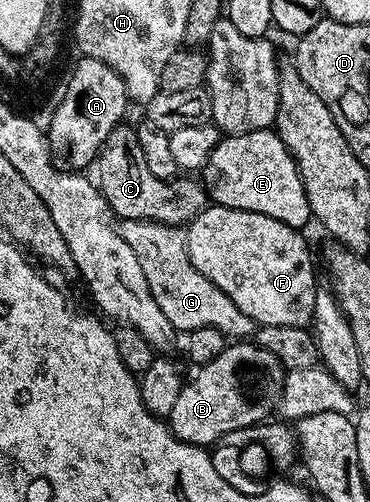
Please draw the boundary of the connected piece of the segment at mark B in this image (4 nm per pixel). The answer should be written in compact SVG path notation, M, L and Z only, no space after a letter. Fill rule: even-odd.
M254 341L231 342L214 361L201 364L197 371L198 376L191 383L190 380L183 382L180 398L172 409L168 426L180 441L204 448L217 444L221 435L227 435L236 429L265 424L271 418L269 415L275 414L287 373L279 359L272 357L268 349L258 346Z

